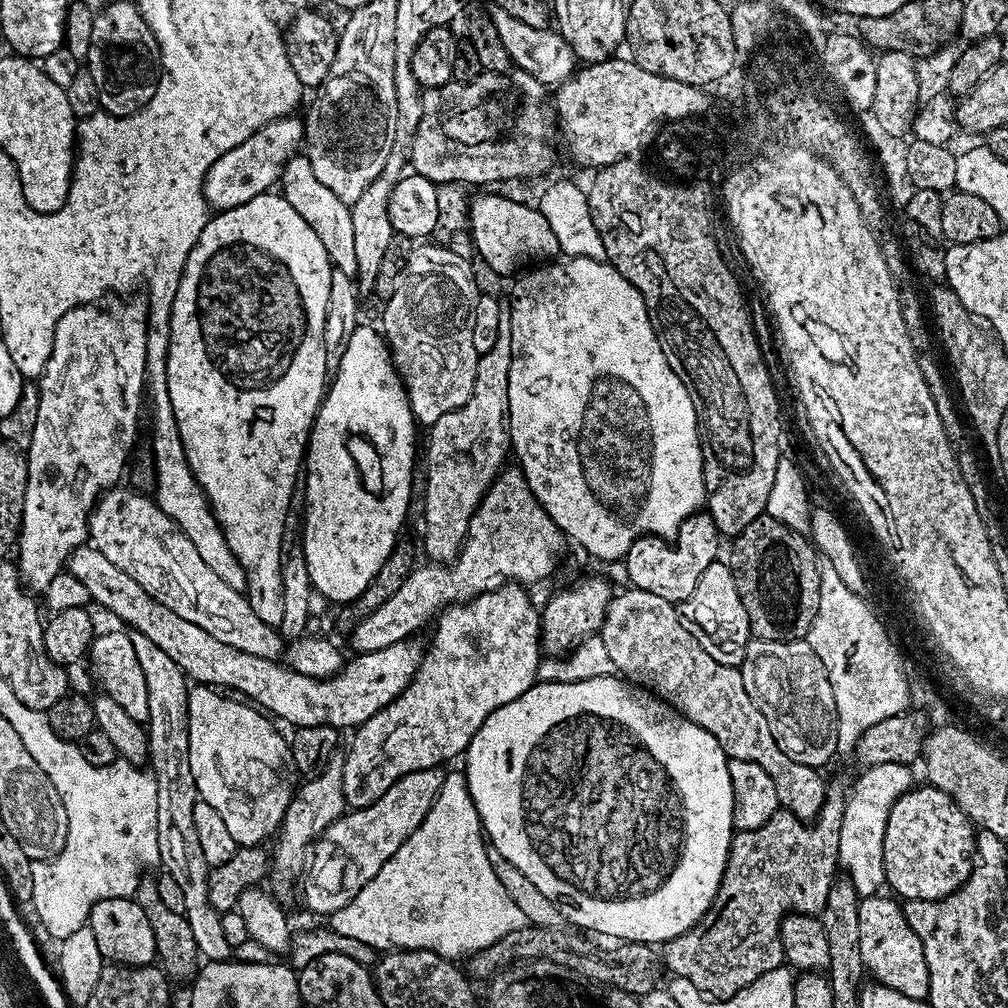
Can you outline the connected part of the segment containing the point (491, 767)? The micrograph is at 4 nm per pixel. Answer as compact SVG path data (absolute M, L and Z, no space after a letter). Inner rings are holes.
M615 675L586 678L586 682L533 684L526 694L514 698L514 702L506 702L506 706L494 710L494 714L482 722L463 757L462 771L480 815L482 831L491 847L502 854L506 862L518 866L518 870L522 870L522 874L526 874L526 878L530 878L530 882L534 882L534 886L538 886L546 898L565 909L572 908L570 920L577 924L573 924L577 929L589 928L592 932L601 932L616 940L633 940L639 946L660 946L665 940L672 940L690 930L704 917L722 882L734 835L734 790L730 782L729 759L714 734L690 722L648 689L633 686Z

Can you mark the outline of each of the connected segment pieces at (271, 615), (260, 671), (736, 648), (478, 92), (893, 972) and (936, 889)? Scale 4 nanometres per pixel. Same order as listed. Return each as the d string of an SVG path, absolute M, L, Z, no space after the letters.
M265 194L258 198L250 198L250 202L242 202L242 206L234 206L233 208L225 208L217 211L215 215L209 219L208 224L198 238L198 242L190 250L190 254L184 263L184 273L180 276L178 290L174 294L172 317L168 323L170 326L170 334L168 335L168 389L170 390L170 406L174 410L174 418L178 422L178 434L182 438L182 446L186 450L188 465L194 474L194 478L200 483L200 488L204 491L205 498L207 498L208 503L212 505L212 512L216 515L216 520L220 524L220 529L224 532L224 537L230 546L230 550L236 555L240 565L244 567L244 577L248 579L246 595L250 606L254 610L254 614L258 614L258 618L262 618L262 622L273 626L280 625L283 618L283 570L281 568L281 561L286 552L286 545L284 546L284 527L288 524L288 511L292 508L292 495L294 495L295 492L297 495L298 481L301 479L302 469L306 464L308 434L312 430L312 423L316 420L316 412L320 408L320 401L324 399L326 385L330 380L330 373L326 368L326 342L324 341L324 331L326 330L326 304L330 302L330 284L332 282L333 271L334 265L332 261L328 259L326 246L322 246L322 238L318 238L318 234L314 234L314 230L310 230L306 218L302 218L302 214L298 214L298 210L294 210L294 206L290 206L290 202L286 202L283 195Z
M96 547L74 549L66 568L79 578L86 590L90 590L95 603L113 612L122 623L129 624L124 626L141 632L155 646L160 646L184 671L189 681L200 686L219 686L224 690L237 688L241 692L237 693L245 701L259 706L277 721L285 720L292 724L293 729L306 726L330 726L337 730L359 728L399 698L414 678L422 659L419 639L409 638L394 642L394 646L386 646L386 650L353 655L336 675L319 680L314 676L298 674L287 663L254 658L254 654L246 654L246 650L234 650L234 646L218 642L218 638L214 638L214 634L206 634L202 626L194 626L194 622L186 622L186 618L162 606Z
M717 562L706 566L702 578L698 578L698 587L690 598L686 598L678 606L682 626L694 638L698 638L698 646L714 658L714 662L722 662L731 668L744 661L746 646L750 639L746 606L742 606L742 598L738 598L738 586L734 586L732 567L726 562Z
M519 70L483 71L472 81L429 88L422 95L422 118L412 135L411 171L435 185L493 186L500 180L547 177L556 160L552 139L558 136L557 120L549 89Z
M884 895L865 896L858 906L858 938L867 975L875 983L890 986L898 990L898 994L906 994L906 998L927 1001L930 970L926 970L922 938L910 930L901 901Z
M912 786L894 802L885 830L885 881L904 900L941 900L956 892L970 878L976 854L976 832L968 815L942 790Z

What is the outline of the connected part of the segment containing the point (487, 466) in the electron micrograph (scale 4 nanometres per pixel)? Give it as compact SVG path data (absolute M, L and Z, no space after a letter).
M502 312L499 316L498 339L492 350L478 357L476 362L476 381L474 382L474 390L470 394L470 398L466 398L466 402L458 410L450 410L450 414L442 414L442 418L438 418L438 422L434 422L430 426L432 432L428 436L428 477L424 480L424 548L422 544L422 552L428 555L429 561L435 562L441 566L447 566L460 555L460 550L464 546L464 539L468 533L470 526L470 518L474 518L474 514L478 510L478 506L482 502L482 498L486 494L486 490L492 484L492 481L500 475L505 467L504 459L510 456L510 441L508 439L508 391L510 390L510 362L513 354L513 338L512 338L512 321L511 315Z

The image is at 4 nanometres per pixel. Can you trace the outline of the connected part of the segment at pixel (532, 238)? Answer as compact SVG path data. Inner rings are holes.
M495 194L480 196L477 200L475 197L470 204L471 226L477 254L488 263L490 271L500 276L511 277L529 266L551 261L561 255L558 238L554 238L554 230L550 230L550 222L546 222L539 207L527 208Z

